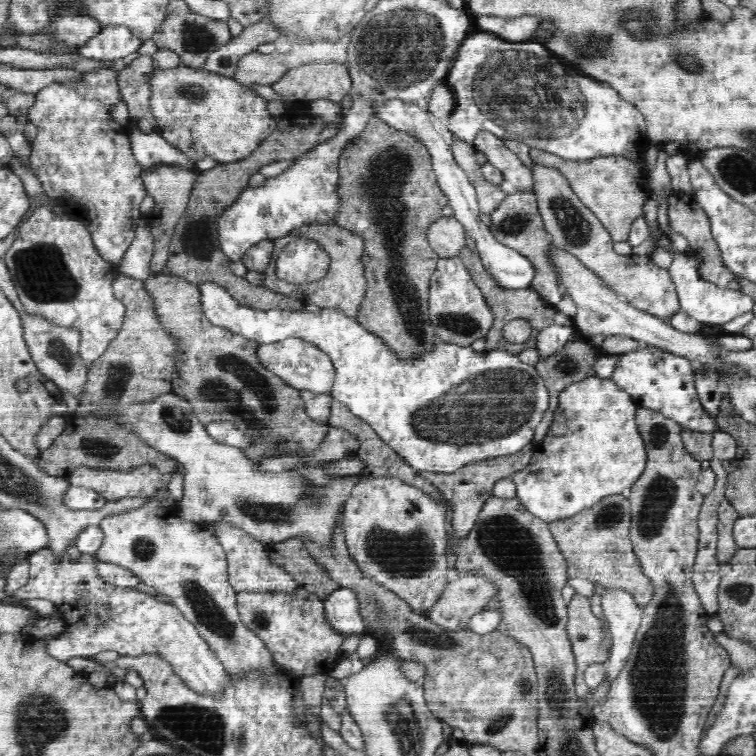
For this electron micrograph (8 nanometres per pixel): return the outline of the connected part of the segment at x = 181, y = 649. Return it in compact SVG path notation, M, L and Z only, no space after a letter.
M90 525L75 538L76 548L81 552L76 561L66 553L60 557L48 548L37 550L29 558L29 578L22 587L18 587L16 594L50 600L63 616L66 626L62 634L45 637L47 654L58 661L68 661L74 657L91 659L104 651L113 651L121 656L157 652L194 691L210 695L217 693L225 685L227 669L182 611L148 593L114 586L100 579L95 570L94 554L103 538L103 530L98 525Z

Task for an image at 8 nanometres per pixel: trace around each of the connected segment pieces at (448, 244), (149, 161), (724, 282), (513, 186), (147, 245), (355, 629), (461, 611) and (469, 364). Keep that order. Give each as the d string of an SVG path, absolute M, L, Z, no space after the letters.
M453 216L442 217L430 224L427 237L439 258L454 258L466 246L465 228Z
M134 128L129 133L129 139L133 155L143 170L156 168L158 165L174 165L197 171L196 162L178 152L158 131L145 133Z
M679 190L670 194L667 215L669 218L669 230L673 234L684 235L690 243L690 250L698 260L699 276L720 288L740 290L742 284L736 277L737 275L724 264L719 246L711 235L710 219L705 210L695 201L694 191Z
M487 130L476 134L474 146L482 154L486 154L488 162L502 172L504 183L510 184L510 186L501 185L505 189L505 194L510 195L514 191L534 192L533 174L525 155L517 155L504 145L504 139L498 138Z
M148 226L136 228L136 236L128 250L122 256L122 262L118 269L123 275L143 281L148 275L153 274L150 270L150 258L152 258L154 237Z
M340 587L322 601L326 620L335 631L345 635L342 642L345 656L357 652L358 641L367 635L367 623L361 617L357 594L349 587Z
M475 572L453 574L440 600L426 616L434 624L454 632L468 629L470 618L482 611L497 592L497 586L485 576Z
M216 282L200 283L199 293L206 318L216 326L262 344L280 342L291 335L316 343L329 355L334 365L335 378L331 391L333 399L345 405L354 416L368 422L384 443L389 444L410 466L420 472L448 474L471 462L520 452L527 445L533 445L537 426L549 409L551 394L535 366L522 363L518 355L506 350L486 349L476 353L470 346L458 346L457 343L436 337L431 349L420 351L422 358L418 358L420 354L412 353L414 362L410 362L410 356L404 357L402 353L390 350L382 340L362 328L356 318L346 315L346 311L340 307L322 307L319 314L306 309L258 310L238 304Z

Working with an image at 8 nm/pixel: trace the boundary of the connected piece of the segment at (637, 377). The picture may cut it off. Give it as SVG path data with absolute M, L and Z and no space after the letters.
M640 345L636 350L620 355L620 362L615 366L611 380L633 397L637 407L645 407L671 418L683 429L713 434L718 426L698 399L694 366L694 362L686 357L668 355L655 346Z

